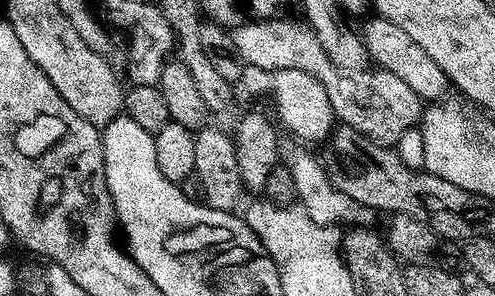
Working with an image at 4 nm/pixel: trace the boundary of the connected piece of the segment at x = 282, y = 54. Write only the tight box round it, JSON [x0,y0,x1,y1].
[230,18,424,145]

